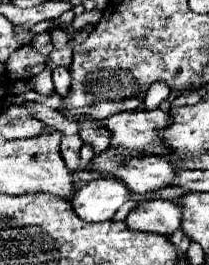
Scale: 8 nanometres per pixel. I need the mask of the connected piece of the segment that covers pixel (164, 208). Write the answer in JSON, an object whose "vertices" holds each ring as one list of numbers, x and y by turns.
{"vertices":[[141,199,127,215,125,225,131,231,171,235,179,229,181,211,175,201,165,199]]}

